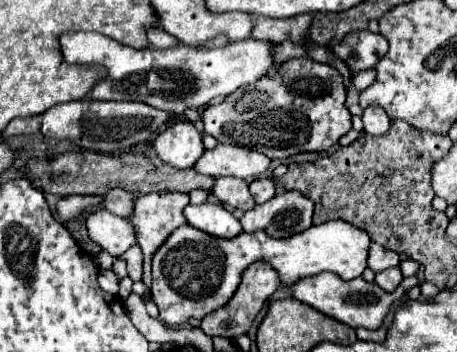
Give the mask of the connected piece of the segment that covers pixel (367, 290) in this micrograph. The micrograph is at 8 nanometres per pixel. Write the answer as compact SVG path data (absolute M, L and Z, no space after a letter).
M323 273L323 275L315 275L311 279L303 279L303 283L295 283L295 287L291 287L293 297L315 307L317 311L357 329L357 327L365 327L365 329L379 329L383 325L385 315L389 313L391 305L395 301L399 301L411 287L417 285L417 277L407 277L399 283L399 287L391 293L383 291L381 287L377 287L375 283L367 283L363 277L351 279L351 281L343 281L337 275L331 273Z

